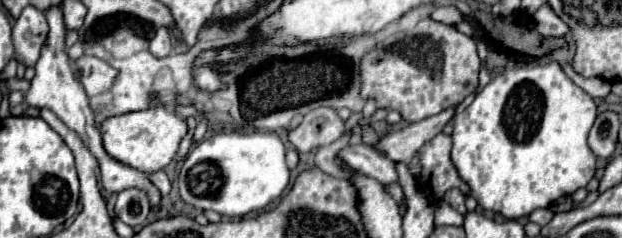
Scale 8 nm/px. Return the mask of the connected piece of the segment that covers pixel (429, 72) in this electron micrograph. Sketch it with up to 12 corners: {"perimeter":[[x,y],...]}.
{"perimeter":[[431,19],[361,61],[363,97],[417,123],[477,89],[475,41]]}

